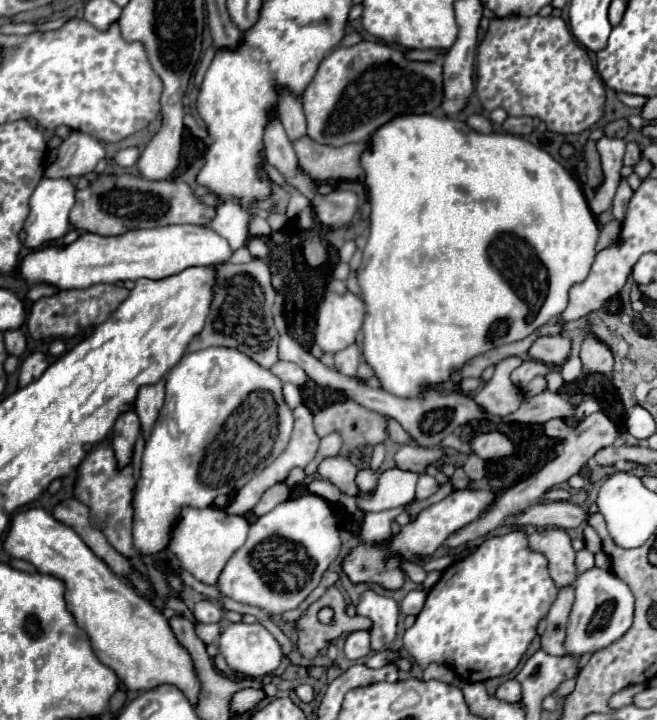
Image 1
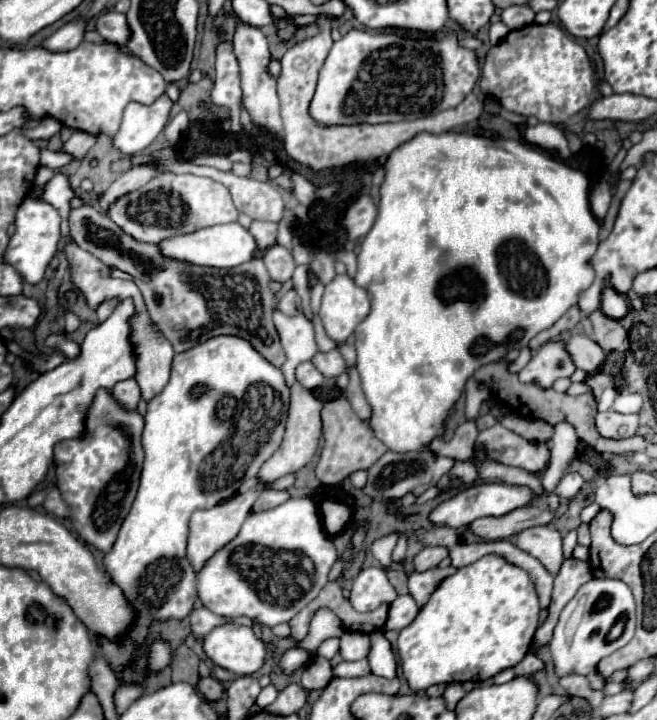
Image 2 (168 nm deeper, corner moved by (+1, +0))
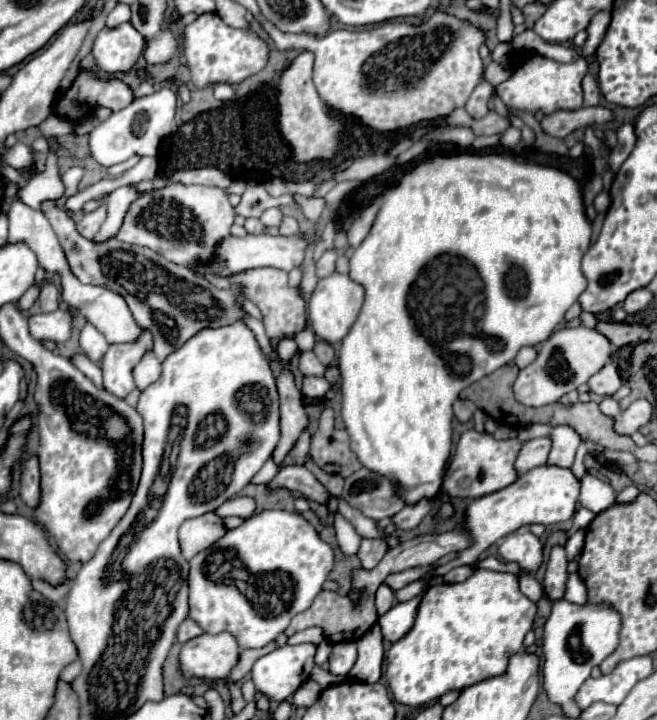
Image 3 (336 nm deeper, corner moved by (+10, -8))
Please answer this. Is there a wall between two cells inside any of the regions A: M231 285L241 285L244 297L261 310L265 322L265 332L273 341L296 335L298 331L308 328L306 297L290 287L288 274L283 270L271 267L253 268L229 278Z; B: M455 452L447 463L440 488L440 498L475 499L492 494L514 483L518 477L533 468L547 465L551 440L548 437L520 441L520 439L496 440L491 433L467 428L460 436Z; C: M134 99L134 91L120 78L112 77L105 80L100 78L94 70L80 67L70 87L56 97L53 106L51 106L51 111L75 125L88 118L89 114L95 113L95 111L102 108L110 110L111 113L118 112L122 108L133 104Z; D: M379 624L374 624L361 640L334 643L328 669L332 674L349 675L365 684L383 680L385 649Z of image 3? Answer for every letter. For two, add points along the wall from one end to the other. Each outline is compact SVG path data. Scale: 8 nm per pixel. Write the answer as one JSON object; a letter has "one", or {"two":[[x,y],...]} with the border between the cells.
{"A":"one","B":{"two":[[523,443],[518,448],[513,464],[514,471],[518,476]]},"C":"one","D":{"two":[[356,641],[356,658],[348,672],[349,674]]}}

